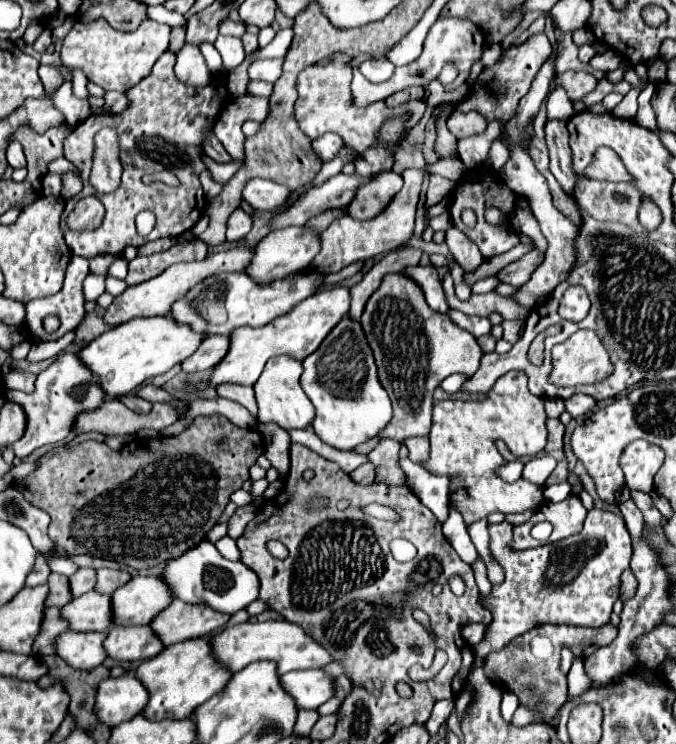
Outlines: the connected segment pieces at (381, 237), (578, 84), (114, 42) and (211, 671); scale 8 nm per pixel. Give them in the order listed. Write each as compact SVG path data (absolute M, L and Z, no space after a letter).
M407 169L403 172L403 186L401 191L391 199L391 203L373 219L369 221L357 221L351 219L349 215L341 215L337 217L319 237L321 237L321 251L317 253L317 257L313 259L313 263L309 265L311 271L315 271L317 275L327 275L327 273L335 273L341 271L343 267L347 267L353 261L365 261L365 259L373 259L375 255L381 253L389 253L391 249L405 245L415 229L415 207L421 192L424 172L418 169Z
M561 73L555 77L555 83L561 83L571 101L583 99L597 87L597 79L589 73Z
M76 18L73 19L71 31L63 39L61 63L71 71L81 69L89 81L97 83L105 91L125 93L147 77L155 61L167 51L169 31L169 25L151 19L143 21L137 31L126 33L113 29L104 19L83 23Z
M189 639L169 645L159 655L143 661L135 669L135 675L149 693L147 707L141 711L141 715L149 721L189 717L195 707L217 695L231 677L231 673L223 665L213 661L207 639Z

